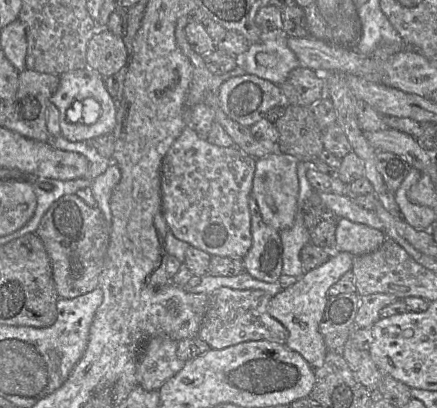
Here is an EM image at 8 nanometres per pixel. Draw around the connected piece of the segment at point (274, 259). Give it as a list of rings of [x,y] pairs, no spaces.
[[[250,193],[252,246],[242,259],[245,272],[253,278],[274,283],[282,275],[282,243],[279,231],[267,225]]]

